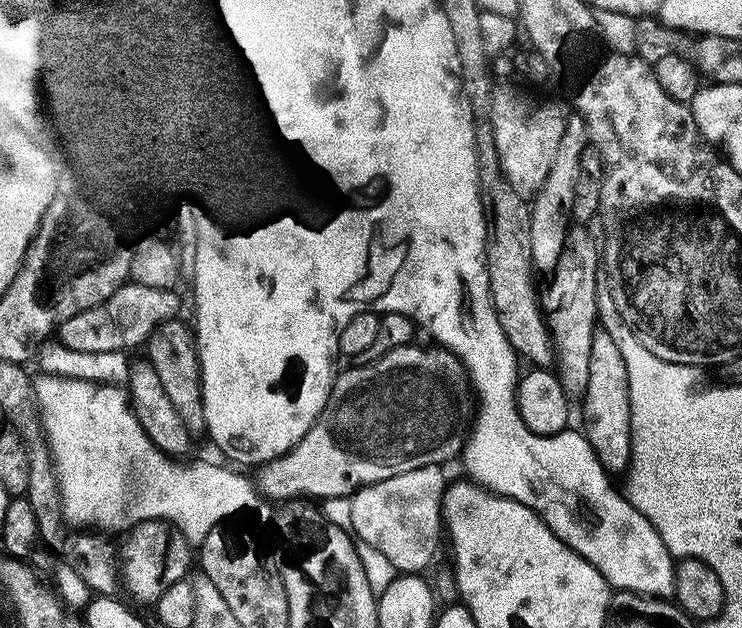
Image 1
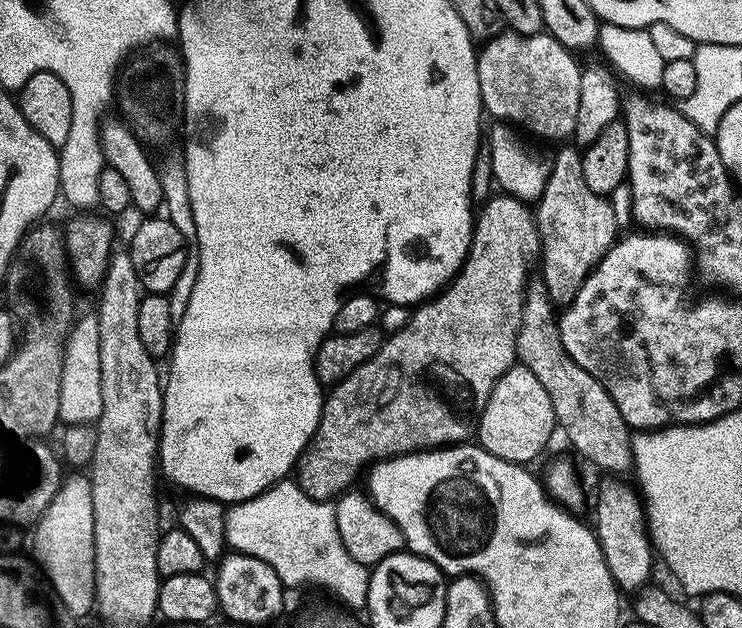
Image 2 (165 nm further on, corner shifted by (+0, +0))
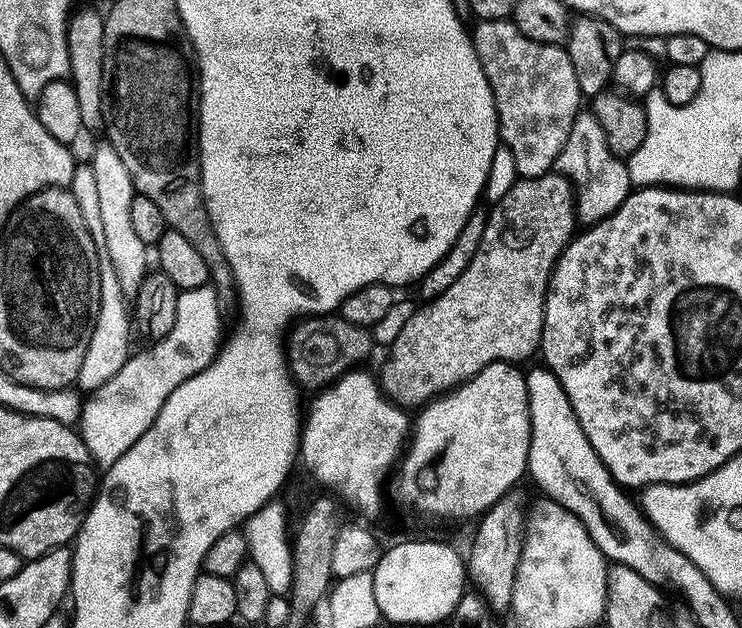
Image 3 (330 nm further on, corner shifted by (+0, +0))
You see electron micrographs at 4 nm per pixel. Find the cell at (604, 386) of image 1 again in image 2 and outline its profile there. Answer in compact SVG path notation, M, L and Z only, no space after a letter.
M604 478L600 484L600 493L596 496L596 524L594 531L600 540L602 554L606 558L606 566L614 578L616 587L624 594L635 594L641 588L649 587L652 576L652 556L654 557L654 545L648 531L646 508L635 487L627 484L624 478Z

